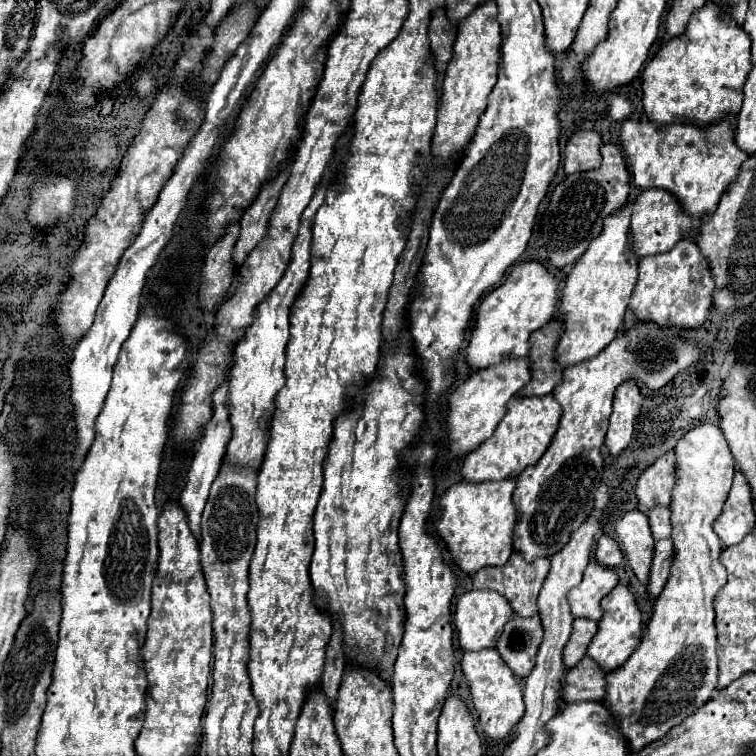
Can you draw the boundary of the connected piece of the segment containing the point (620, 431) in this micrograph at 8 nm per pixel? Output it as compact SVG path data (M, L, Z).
M635 381L623 383L615 391L613 413L609 419L609 431L605 437L605 445L613 457L621 455L621 451L631 443L635 419L641 411L641 393Z

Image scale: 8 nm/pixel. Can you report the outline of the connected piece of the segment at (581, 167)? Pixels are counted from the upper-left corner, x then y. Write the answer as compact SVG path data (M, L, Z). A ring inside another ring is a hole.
M595 131L575 133L565 147L565 173L591 171L601 167L601 135Z

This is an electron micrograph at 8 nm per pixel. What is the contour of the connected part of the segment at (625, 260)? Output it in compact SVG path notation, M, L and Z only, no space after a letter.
M629 197L629 201L621 209L605 219L603 231L589 243L589 249L575 261L573 269L567 275L559 305L559 313L565 317L565 333L557 345L557 361L563 367L595 357L605 345L613 341L623 323L631 291L637 283L639 261L635 251L631 249L633 243L629 221L633 205L635 197Z

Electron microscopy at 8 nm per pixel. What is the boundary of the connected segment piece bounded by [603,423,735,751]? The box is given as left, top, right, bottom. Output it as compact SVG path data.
M699 425L677 447L677 485L671 501L671 523L675 557L671 575L657 597L647 635L641 647L615 671L607 673L605 707L613 711L621 733L629 739L631 751L639 751L651 741L661 739L671 727L693 715L717 689L715 653L715 611L713 601L727 583L727 569L719 561L721 541L713 531L715 519L731 489L735 459L717 425Z

